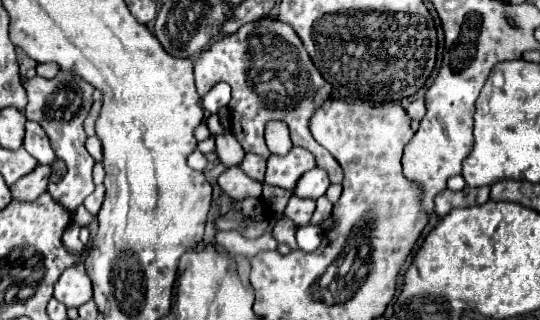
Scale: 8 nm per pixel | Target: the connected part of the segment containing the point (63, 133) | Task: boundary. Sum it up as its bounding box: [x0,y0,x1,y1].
[26,72,94,212]

